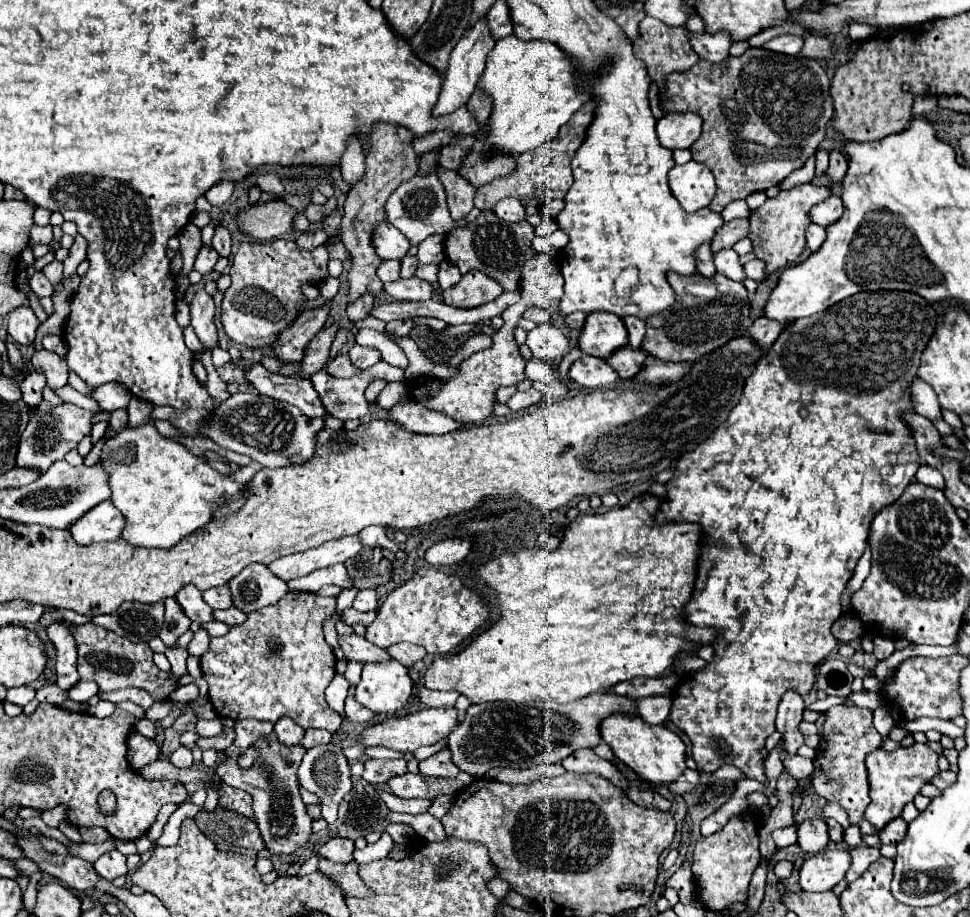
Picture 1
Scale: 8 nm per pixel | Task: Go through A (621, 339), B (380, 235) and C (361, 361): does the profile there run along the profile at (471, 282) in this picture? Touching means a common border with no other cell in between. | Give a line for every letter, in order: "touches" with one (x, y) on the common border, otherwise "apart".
A: apart
B: apart
C: apart

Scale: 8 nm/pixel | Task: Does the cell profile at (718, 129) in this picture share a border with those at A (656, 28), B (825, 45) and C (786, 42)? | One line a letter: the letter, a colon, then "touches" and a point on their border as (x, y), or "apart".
A: touches (678, 71)
B: touches (809, 57)
C: touches (779, 52)

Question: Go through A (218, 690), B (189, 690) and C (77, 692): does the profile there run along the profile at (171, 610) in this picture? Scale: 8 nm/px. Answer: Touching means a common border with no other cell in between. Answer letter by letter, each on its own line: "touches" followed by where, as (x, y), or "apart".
A: apart
B: apart
C: apart

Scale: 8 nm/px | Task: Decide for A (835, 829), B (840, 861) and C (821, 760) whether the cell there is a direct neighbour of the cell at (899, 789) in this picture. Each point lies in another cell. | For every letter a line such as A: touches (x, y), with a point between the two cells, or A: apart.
A: apart
B: apart
C: touches (868, 779)

